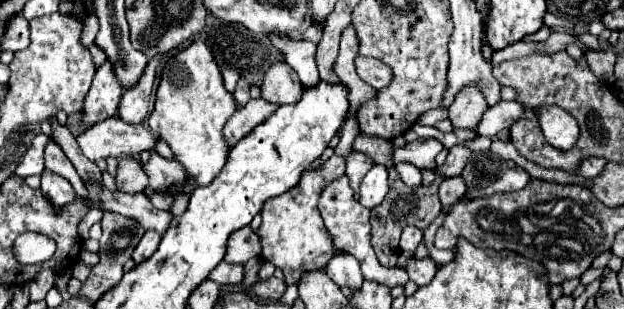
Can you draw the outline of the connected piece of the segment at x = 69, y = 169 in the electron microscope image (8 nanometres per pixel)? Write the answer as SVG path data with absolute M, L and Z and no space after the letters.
M49 142L45 148L45 166L47 166L47 170L51 170L55 174L65 176L73 184L77 196L81 196L83 200L89 198L85 182L81 180L77 170L73 170L73 164L69 162L69 158L65 158L65 154L61 154L61 148L55 142Z

